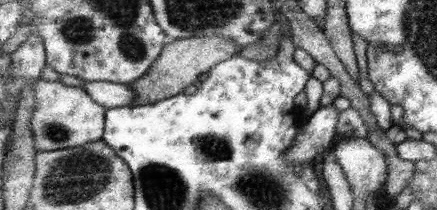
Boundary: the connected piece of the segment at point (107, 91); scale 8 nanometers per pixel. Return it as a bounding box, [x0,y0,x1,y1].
[83,81,134,110]

